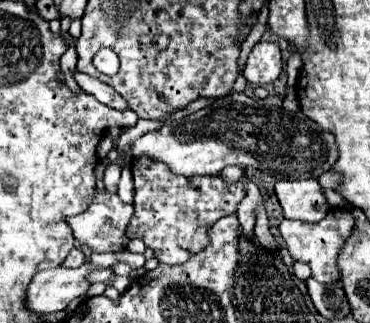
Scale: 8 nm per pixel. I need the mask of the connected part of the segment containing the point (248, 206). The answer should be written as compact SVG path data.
M247 179L245 189L247 189L247 195L239 203L237 217L239 217L239 223L243 227L243 235L251 239L253 237L253 227L255 227L255 207L257 207L257 201L259 201L261 193L259 193L257 185L251 179Z

